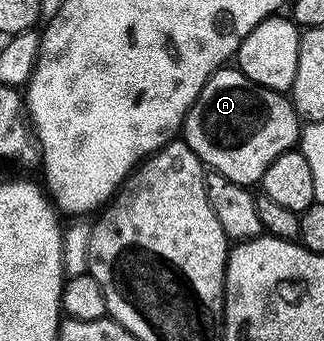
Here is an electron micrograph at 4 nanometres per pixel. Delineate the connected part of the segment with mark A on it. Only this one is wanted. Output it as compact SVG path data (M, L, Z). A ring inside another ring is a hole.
M222 67L212 73L195 103L185 112L183 140L199 155L199 159L212 172L223 175L235 183L253 187L260 182L263 171L279 159L287 150L300 142L303 122L298 117L292 100L285 93L277 93L262 85L257 85L236 67Z

